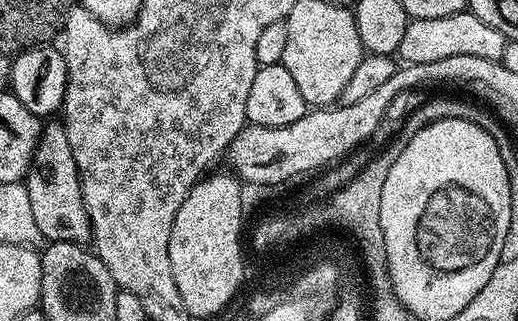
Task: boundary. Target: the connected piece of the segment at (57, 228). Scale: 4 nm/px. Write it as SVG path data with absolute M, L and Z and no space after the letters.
M51 118L42 125L39 145L35 148L25 183L33 219L44 241L73 240L86 245L91 240L89 210L85 210L77 162L73 162L73 149L69 147L69 134L62 119Z

